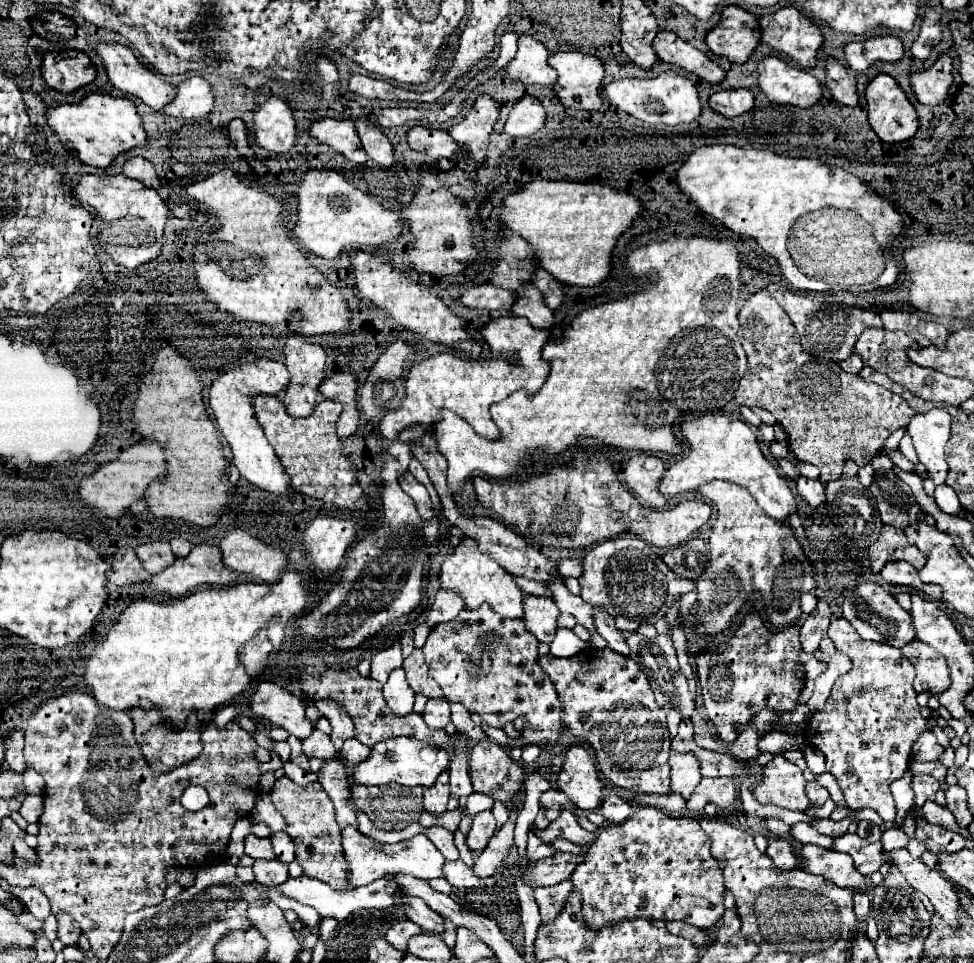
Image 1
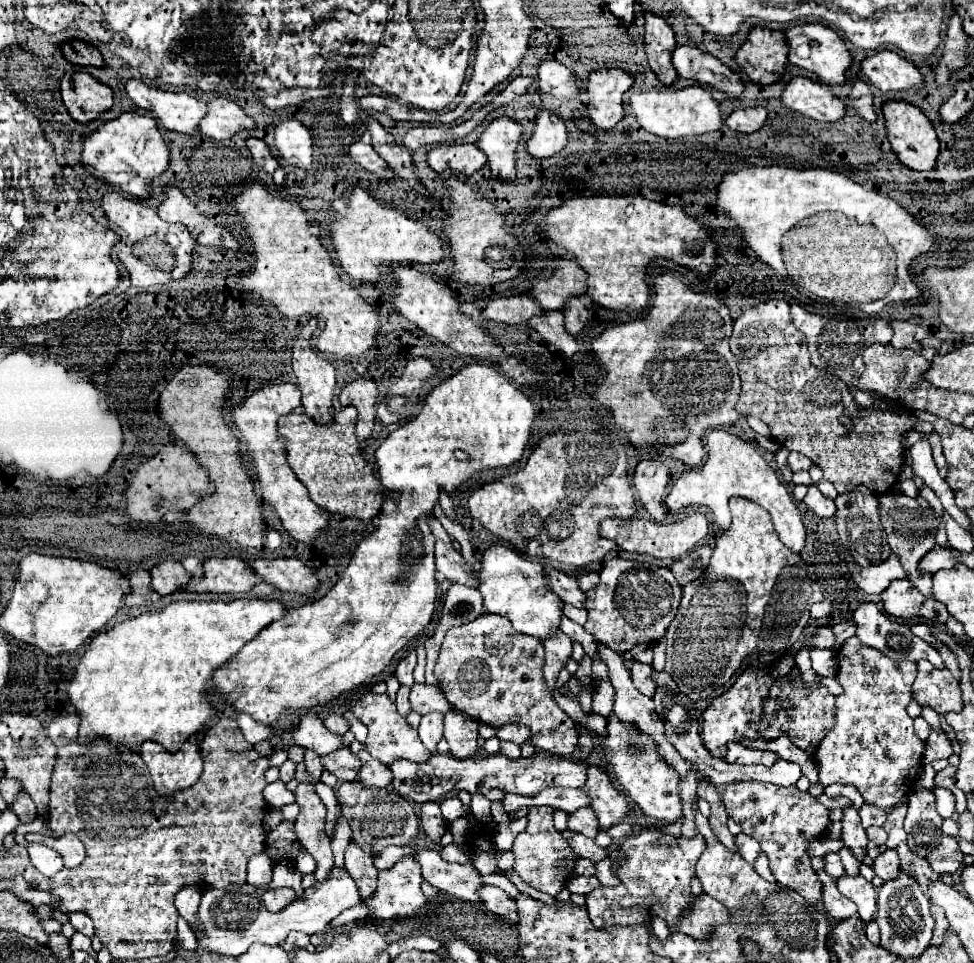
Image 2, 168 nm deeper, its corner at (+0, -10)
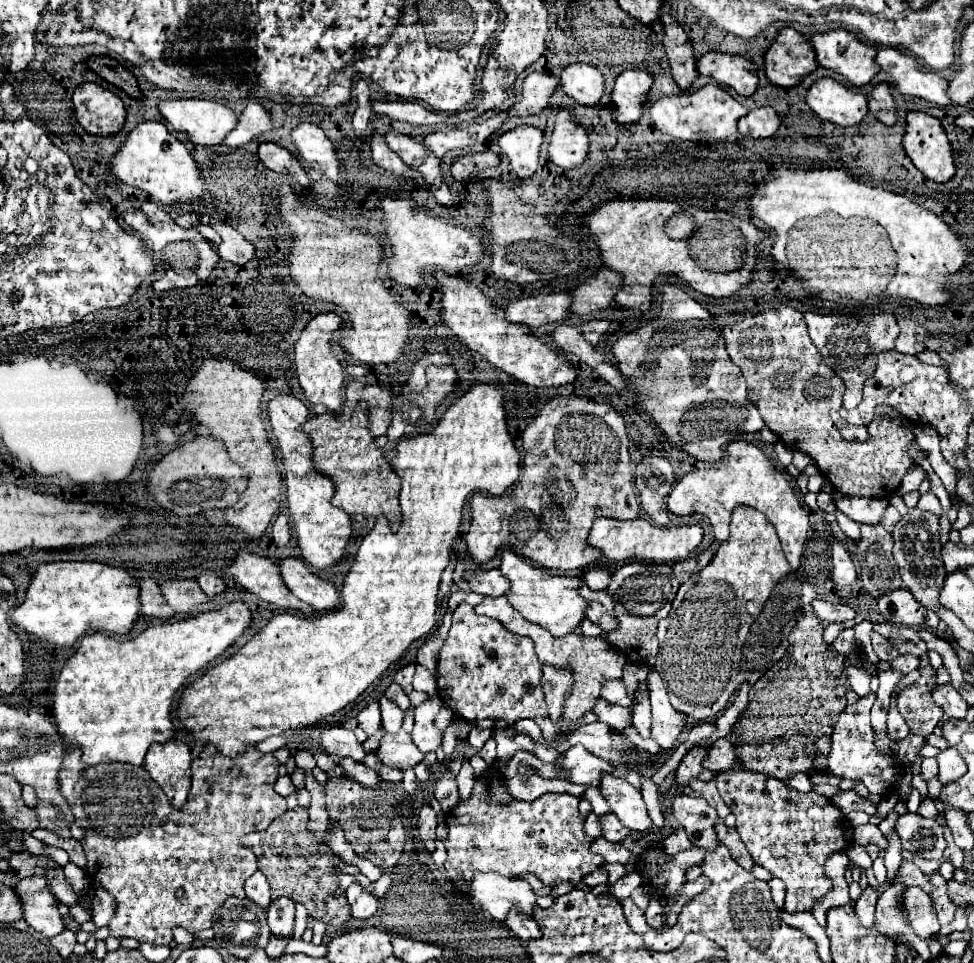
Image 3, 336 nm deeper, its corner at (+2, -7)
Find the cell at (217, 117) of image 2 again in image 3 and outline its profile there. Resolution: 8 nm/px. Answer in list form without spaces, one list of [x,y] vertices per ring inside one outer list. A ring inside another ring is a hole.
[[[250,102],[250,104],[246,104],[246,108],[238,114],[236,130],[230,130],[230,132],[228,132],[228,136],[224,138],[224,144],[230,146],[230,148],[244,146],[244,144],[250,142],[252,138],[256,138],[260,132],[270,130],[270,128],[272,128],[270,114],[262,108],[262,104]]]

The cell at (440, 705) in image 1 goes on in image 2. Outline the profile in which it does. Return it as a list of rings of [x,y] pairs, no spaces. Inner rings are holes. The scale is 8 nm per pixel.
[[[428,713],[422,717],[420,725],[418,725],[418,735],[420,741],[424,743],[424,747],[434,753],[438,741],[442,739],[442,731],[444,731],[444,723],[442,723],[444,715],[442,713]]]

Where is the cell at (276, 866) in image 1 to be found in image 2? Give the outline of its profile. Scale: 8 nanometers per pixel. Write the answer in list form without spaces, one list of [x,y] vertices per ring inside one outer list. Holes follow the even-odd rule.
[[[268,889],[262,895],[262,901],[270,913],[278,913],[284,907],[288,907],[296,899],[296,893],[292,889]]]

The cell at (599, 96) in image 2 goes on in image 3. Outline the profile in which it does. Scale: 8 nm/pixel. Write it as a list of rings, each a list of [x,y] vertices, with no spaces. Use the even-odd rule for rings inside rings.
[[[624,70],[618,74],[612,90],[612,120],[618,124],[636,122],[650,86],[652,76],[644,70]]]

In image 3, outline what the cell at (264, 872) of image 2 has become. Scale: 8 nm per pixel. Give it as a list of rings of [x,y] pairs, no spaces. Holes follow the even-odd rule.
[[[256,870],[248,880],[246,880],[246,896],[250,900],[254,900],[258,906],[268,908],[270,904],[270,886],[268,880],[264,878],[264,874],[260,870]]]

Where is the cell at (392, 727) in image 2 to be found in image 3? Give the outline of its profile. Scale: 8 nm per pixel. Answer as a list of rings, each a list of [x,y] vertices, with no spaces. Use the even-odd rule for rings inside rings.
[[[384,732],[384,738],[376,750],[376,756],[382,760],[384,766],[398,768],[398,770],[410,768],[424,758],[424,754],[416,748],[410,736],[398,740],[394,734],[388,734],[388,732]]]

